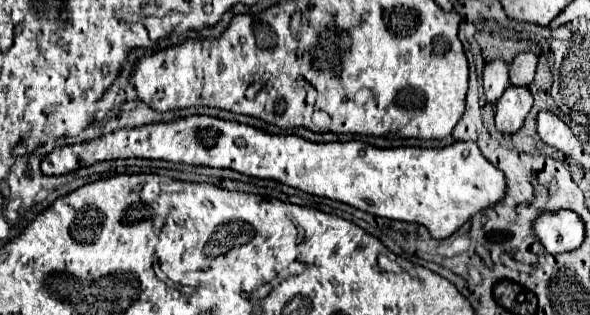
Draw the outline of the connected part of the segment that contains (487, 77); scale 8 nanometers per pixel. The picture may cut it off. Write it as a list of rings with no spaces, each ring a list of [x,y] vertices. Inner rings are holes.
[[[502,60],[486,62],[482,72],[482,88],[490,104],[496,104],[502,92],[510,86],[508,82],[508,64]]]

